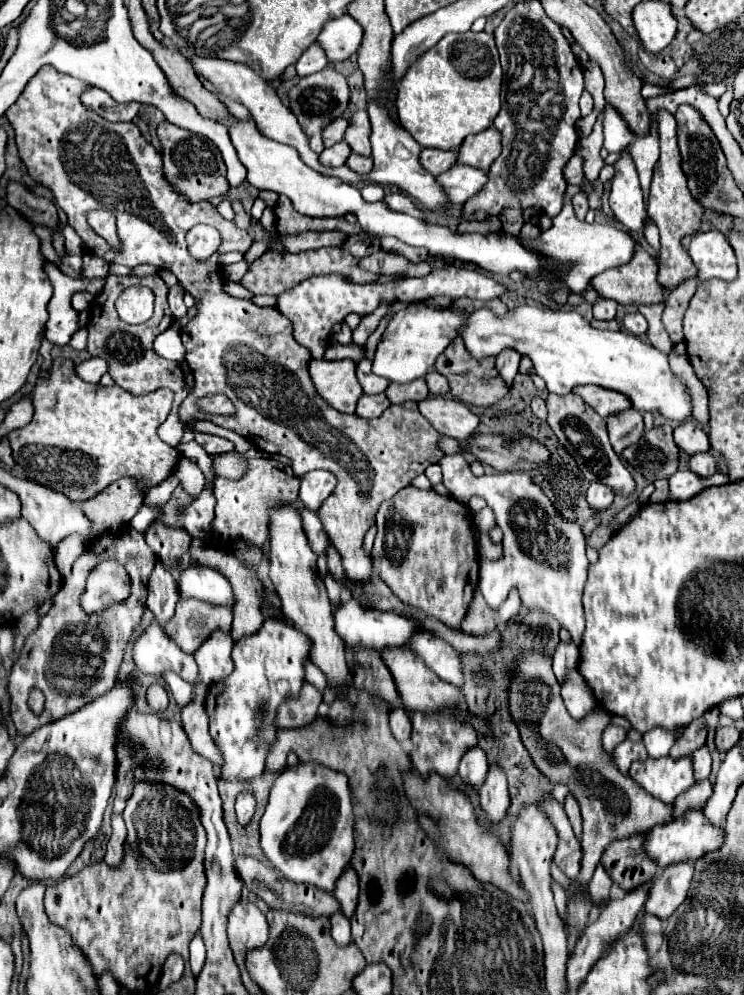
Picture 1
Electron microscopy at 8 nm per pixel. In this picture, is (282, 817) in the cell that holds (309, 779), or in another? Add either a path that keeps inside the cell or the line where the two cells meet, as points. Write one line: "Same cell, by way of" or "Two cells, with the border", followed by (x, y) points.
Same cell, by way of (297, 801)

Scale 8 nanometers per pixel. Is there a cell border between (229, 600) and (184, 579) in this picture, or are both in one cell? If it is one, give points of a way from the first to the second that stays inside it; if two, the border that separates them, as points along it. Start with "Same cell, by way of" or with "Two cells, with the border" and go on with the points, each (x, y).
Same cell, by way of (207, 591)

